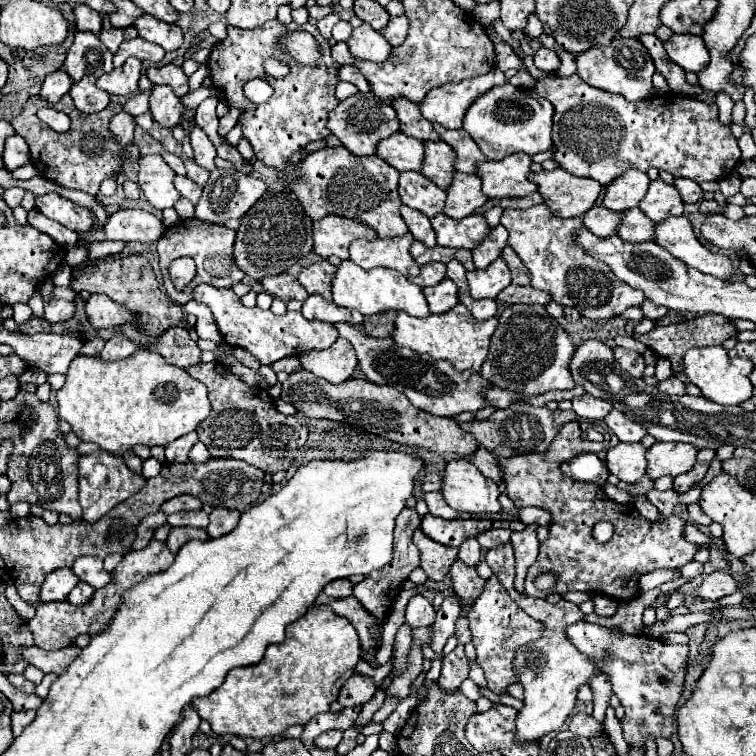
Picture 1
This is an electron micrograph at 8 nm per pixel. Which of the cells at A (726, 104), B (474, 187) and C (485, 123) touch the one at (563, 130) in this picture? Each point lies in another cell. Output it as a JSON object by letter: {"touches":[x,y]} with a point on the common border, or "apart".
{"A":{"touches":[718,115]},"B":"apart","C":{"touches":[553,113]}}

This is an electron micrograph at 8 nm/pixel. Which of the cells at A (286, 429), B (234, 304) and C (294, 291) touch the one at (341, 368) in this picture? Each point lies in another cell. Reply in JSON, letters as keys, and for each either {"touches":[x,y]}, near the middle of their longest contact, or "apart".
{"A":"apart","B":{"touches":[319,348]},"C":"apart"}

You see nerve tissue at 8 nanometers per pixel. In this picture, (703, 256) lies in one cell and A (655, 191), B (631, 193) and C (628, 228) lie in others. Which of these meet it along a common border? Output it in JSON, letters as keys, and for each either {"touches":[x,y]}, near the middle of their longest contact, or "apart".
{"A":{"touches":[667,218]},"B":"apart","C":{"touches":[654,232]}}

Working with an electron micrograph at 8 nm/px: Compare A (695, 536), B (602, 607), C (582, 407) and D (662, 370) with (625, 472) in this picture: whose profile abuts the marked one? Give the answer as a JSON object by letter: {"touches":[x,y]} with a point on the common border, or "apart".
{"A":"apart","B":"apart","C":"apart","D":"apart"}

